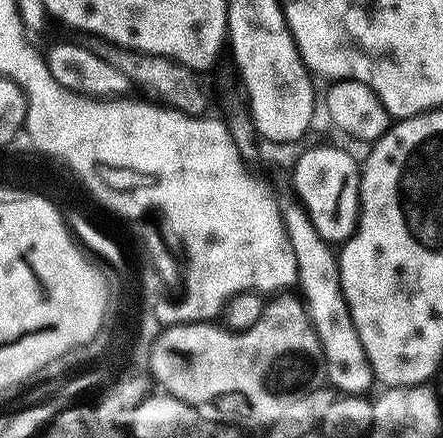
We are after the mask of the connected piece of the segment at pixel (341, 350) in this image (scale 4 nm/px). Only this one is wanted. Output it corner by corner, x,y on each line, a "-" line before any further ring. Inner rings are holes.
273,165
269,169
270,188
274,190
276,203
282,213
286,235
289,237
293,253
297,260
298,277
296,284
301,289
301,299
307,315
314,325
318,339
322,343
325,369
328,382
342,394
359,397
367,393
375,378
371,366
364,355
360,337
352,323
348,305
344,299
343,287
340,285
339,262
332,246
316,231
307,211
297,202
292,191
293,175
290,168

